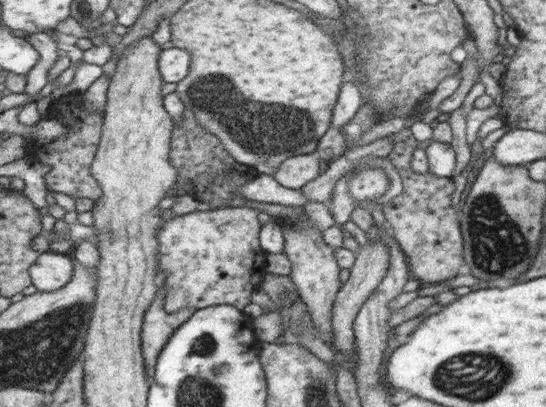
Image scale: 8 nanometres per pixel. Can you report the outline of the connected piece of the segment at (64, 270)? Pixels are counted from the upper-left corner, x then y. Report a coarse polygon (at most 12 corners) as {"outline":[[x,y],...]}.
{"outline":[[41,253],[32,284],[55,292],[72,278],[72,256]]}

